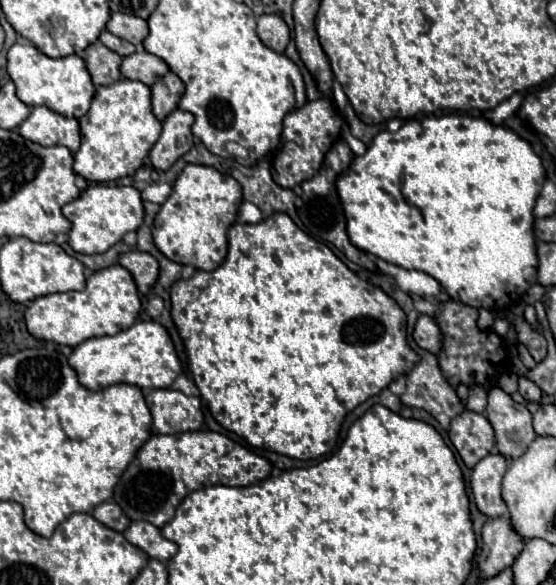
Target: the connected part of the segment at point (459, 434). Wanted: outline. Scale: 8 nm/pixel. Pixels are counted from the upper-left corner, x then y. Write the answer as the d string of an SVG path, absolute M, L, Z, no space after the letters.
M467 409L451 421L449 439L467 467L475 467L495 447L493 427L487 417Z

